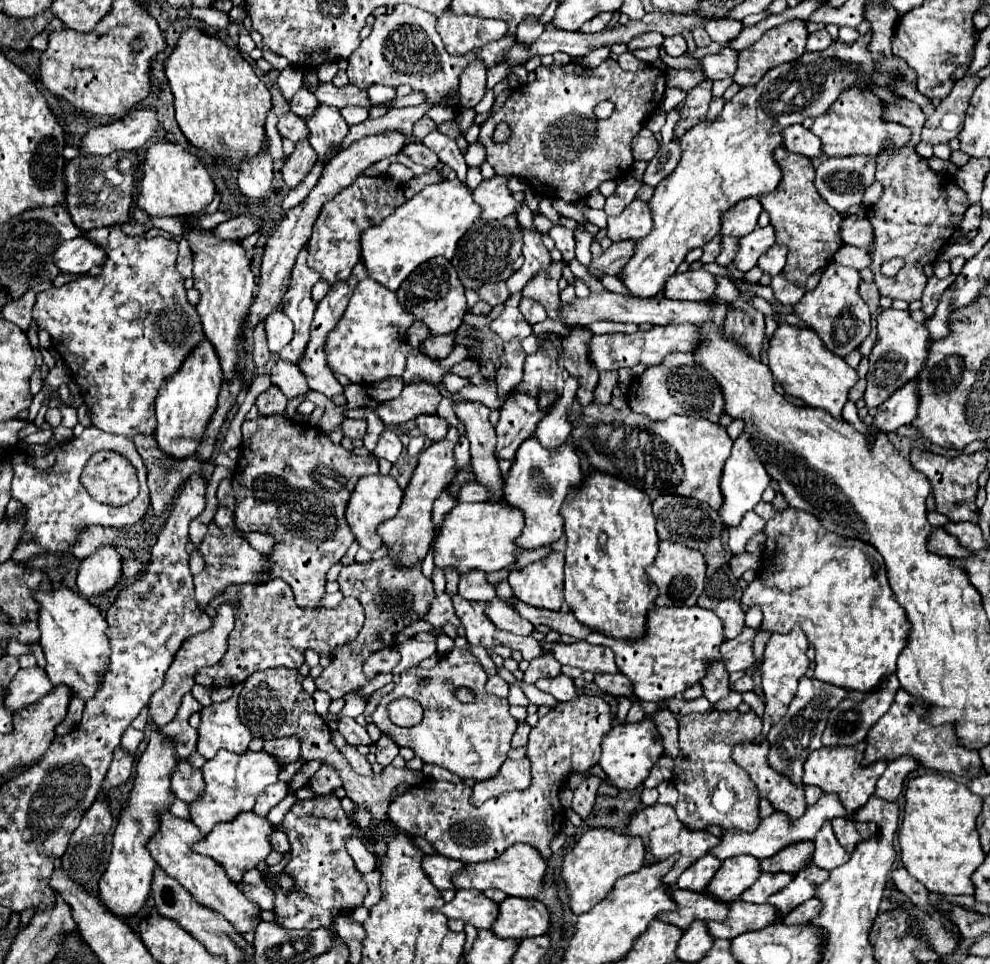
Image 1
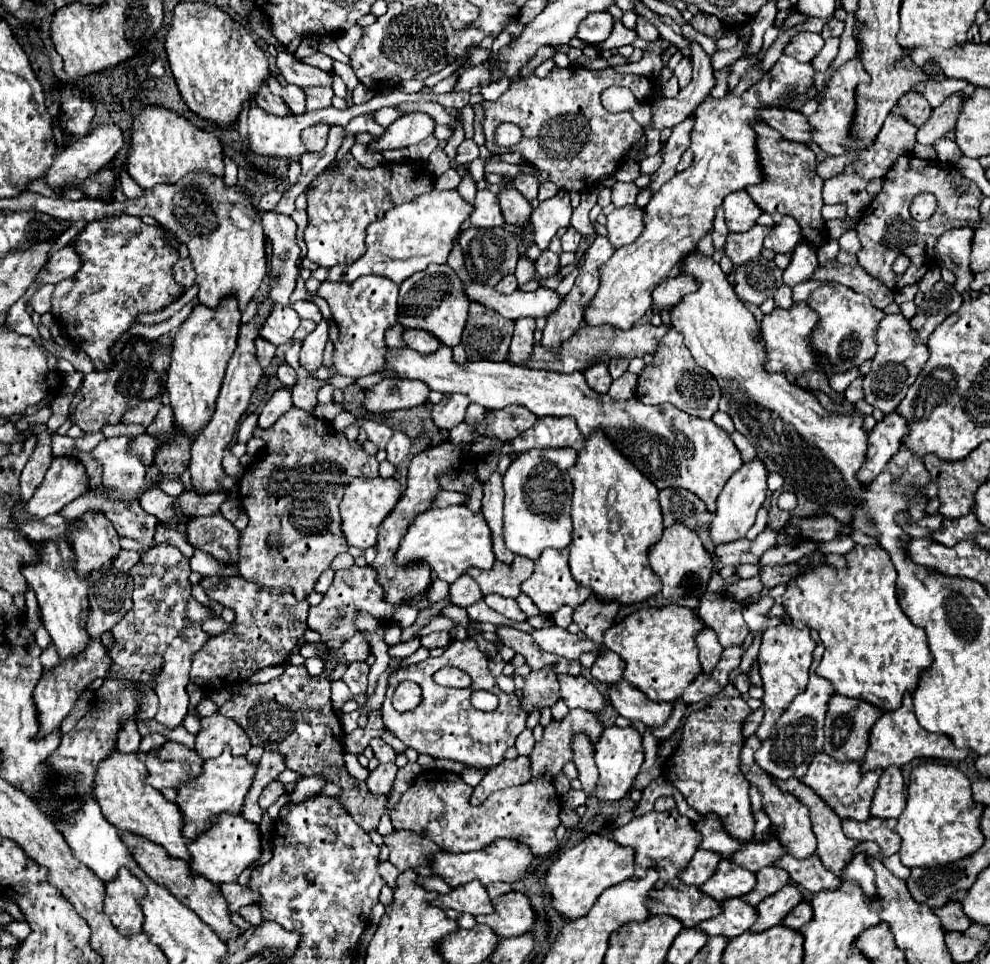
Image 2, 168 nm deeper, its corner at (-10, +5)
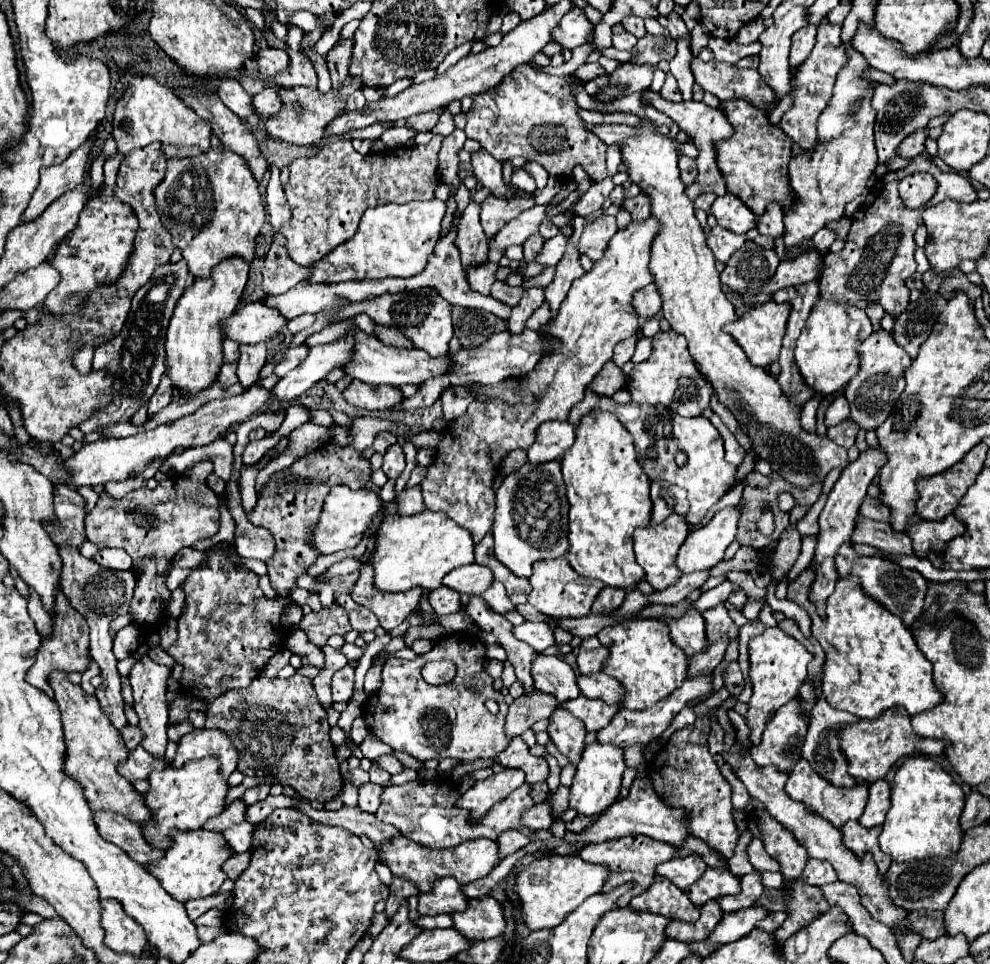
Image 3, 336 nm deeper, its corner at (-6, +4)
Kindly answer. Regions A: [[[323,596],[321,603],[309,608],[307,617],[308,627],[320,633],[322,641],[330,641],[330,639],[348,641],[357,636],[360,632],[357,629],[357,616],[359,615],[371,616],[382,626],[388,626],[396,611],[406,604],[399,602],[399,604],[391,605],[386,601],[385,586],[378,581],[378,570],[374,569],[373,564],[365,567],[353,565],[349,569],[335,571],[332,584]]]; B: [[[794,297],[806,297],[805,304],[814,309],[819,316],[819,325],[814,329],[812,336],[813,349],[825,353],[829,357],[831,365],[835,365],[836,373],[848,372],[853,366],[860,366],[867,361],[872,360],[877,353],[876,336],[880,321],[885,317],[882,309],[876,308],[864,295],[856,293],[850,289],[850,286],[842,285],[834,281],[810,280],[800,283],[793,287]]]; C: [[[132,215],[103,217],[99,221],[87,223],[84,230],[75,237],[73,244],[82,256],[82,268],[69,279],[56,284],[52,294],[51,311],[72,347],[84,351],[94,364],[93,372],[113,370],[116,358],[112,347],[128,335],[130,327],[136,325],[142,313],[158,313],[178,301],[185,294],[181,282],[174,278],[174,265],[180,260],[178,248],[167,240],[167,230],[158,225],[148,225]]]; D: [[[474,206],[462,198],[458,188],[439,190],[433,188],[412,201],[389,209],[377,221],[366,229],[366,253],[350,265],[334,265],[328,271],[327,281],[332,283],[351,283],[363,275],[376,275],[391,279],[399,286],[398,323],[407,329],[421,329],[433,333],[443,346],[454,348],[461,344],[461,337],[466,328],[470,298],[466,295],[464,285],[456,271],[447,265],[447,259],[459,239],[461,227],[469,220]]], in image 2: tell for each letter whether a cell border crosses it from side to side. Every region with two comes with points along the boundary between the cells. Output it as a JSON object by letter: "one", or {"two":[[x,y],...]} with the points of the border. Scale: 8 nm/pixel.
{"A":"one","B":"one","C":"one","D":{"two":[[446,264],[431,263],[421,271],[408,276],[398,285]]}}

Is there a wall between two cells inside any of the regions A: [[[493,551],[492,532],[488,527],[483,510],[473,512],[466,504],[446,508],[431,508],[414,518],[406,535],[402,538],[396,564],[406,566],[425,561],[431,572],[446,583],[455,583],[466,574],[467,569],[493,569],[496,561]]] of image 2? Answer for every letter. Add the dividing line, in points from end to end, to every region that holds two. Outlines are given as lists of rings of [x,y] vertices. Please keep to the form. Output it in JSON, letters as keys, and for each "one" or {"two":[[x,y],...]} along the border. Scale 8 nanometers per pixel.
{"A":"one"}

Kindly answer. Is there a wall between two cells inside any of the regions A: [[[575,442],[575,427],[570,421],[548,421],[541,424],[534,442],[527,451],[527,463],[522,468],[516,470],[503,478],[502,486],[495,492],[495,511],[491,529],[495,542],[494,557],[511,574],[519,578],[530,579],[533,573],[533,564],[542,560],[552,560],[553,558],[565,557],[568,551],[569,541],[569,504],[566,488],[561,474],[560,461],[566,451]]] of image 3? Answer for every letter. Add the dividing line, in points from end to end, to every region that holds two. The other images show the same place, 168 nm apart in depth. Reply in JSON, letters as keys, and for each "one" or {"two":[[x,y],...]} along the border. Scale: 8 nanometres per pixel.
{"A":{"two":[[559,461],[553,459],[536,464],[527,463]]}}

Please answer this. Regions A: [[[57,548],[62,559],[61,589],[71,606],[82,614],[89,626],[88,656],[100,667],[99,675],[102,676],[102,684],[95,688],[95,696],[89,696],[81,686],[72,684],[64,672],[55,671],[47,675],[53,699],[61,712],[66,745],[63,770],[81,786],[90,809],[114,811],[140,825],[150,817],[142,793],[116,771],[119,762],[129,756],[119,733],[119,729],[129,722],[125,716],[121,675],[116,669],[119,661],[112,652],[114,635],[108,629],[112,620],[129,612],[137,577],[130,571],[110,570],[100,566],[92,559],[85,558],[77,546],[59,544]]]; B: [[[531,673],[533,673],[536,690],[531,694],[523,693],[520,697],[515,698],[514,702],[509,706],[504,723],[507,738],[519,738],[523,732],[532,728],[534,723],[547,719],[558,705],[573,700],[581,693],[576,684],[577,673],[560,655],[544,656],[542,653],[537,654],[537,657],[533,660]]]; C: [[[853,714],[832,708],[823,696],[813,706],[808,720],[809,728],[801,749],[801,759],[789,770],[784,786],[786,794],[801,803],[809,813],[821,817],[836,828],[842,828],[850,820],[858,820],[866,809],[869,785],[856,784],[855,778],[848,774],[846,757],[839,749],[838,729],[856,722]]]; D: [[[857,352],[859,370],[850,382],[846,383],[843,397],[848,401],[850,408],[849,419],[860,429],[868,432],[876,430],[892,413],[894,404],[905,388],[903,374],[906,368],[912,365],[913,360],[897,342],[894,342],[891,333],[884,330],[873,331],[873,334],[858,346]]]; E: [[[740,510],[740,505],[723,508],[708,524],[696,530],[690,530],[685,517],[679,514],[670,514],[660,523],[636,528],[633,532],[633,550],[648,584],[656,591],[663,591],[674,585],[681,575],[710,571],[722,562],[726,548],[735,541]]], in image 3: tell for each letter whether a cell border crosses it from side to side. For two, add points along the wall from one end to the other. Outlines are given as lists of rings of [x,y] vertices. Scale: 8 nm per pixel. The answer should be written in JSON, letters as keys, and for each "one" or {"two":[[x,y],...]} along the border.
{"A":{"two":[[95,696],[102,712],[109,722],[118,729]]},"B":{"two":[[536,689],[543,693],[549,693],[559,704]]},"C":{"two":[[801,759],[804,759],[811,769],[833,785],[844,788],[855,785]]},"D":"one","E":{"two":[[691,530],[686,535],[673,558],[673,563],[681,574]]}}

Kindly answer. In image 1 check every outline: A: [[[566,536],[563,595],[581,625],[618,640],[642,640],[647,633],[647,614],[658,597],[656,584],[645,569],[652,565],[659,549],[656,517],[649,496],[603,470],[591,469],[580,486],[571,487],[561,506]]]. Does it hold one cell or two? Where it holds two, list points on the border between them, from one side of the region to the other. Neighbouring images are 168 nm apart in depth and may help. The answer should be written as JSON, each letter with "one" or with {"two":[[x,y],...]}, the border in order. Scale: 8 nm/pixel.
{"A":"one"}

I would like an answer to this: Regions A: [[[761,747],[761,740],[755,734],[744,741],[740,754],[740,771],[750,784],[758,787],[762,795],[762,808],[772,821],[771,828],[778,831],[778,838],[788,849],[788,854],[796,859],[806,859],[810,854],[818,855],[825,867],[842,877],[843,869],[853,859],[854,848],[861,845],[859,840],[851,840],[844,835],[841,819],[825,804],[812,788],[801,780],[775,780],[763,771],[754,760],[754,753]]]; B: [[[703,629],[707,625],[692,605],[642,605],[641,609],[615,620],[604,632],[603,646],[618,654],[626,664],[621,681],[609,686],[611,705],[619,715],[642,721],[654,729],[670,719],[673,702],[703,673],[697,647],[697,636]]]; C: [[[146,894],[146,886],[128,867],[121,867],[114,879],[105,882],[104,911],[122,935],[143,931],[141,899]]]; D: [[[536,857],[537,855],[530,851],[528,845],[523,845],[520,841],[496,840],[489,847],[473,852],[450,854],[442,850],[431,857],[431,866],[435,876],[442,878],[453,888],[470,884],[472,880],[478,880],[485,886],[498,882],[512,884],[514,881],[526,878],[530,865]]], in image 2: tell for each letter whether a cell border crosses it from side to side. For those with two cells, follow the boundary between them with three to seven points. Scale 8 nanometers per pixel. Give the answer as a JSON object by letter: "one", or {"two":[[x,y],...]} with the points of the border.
{"A":{"two":[[776,780],[783,790],[792,792],[809,810],[811,826],[816,837],[815,853]]},"B":{"two":[[623,678],[652,700],[672,702]]},"C":"one","D":"one"}

